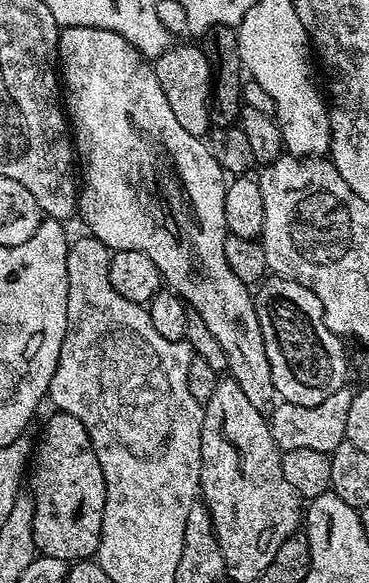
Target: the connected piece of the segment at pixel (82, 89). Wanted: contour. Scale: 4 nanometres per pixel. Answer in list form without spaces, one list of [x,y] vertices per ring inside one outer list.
[[[64,27],[59,32],[59,62],[58,66],[61,68],[61,91],[65,96],[65,114],[69,120],[69,131],[73,136],[73,146],[77,152],[78,162],[81,164],[81,186],[79,187],[79,205],[77,208],[78,218],[83,218],[83,223],[86,230],[94,239],[100,239],[106,247],[110,247],[112,252],[116,251],[140,251],[149,257],[149,261],[153,261],[153,265],[157,265],[162,282],[166,284],[170,290],[174,291],[184,303],[187,304],[190,310],[198,313],[205,321],[205,325],[213,333],[213,337],[217,337],[217,342],[221,345],[222,351],[225,353],[225,361],[227,362],[227,371],[230,378],[237,381],[237,385],[241,385],[241,393],[245,393],[245,398],[251,402],[255,407],[260,409],[267,409],[276,402],[277,396],[275,394],[275,386],[273,385],[273,373],[269,369],[269,356],[265,353],[265,337],[261,337],[261,325],[257,321],[257,309],[255,308],[255,300],[253,298],[253,291],[248,284],[241,281],[241,277],[237,277],[237,273],[233,273],[233,269],[229,265],[229,261],[225,261],[225,241],[228,237],[227,222],[225,221],[225,193],[227,192],[228,180],[225,178],[225,172],[221,169],[221,165],[217,165],[217,161],[211,155],[211,148],[200,136],[188,133],[181,124],[177,122],[177,117],[173,114],[173,108],[169,106],[169,100],[165,98],[165,92],[161,90],[161,81],[157,81],[157,73],[154,66],[148,60],[144,59],[142,53],[133,46],[129,41],[125,41],[125,37],[121,37],[117,33],[113,33],[109,29],[97,29],[96,27]]]

